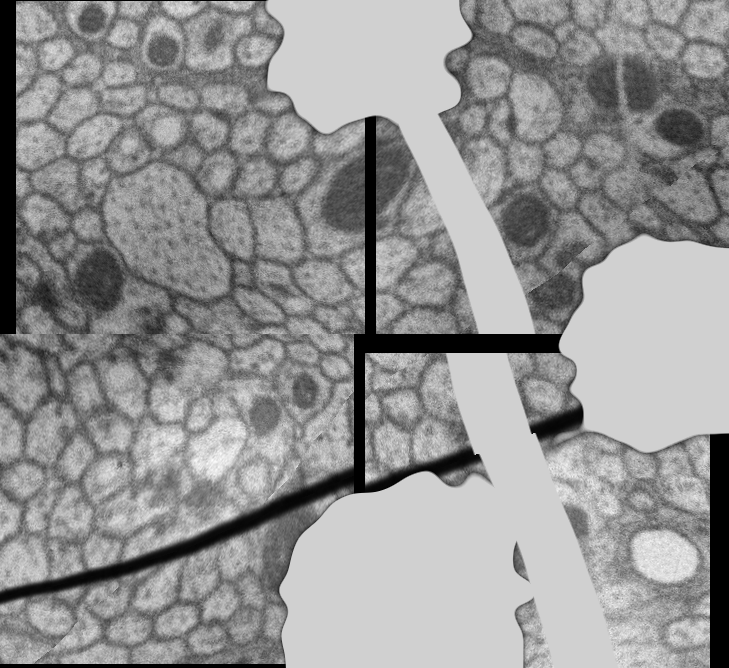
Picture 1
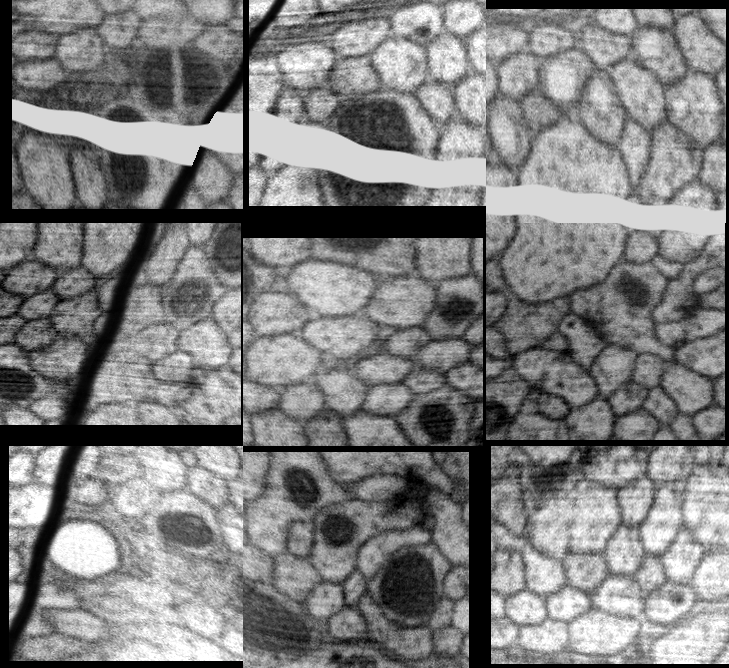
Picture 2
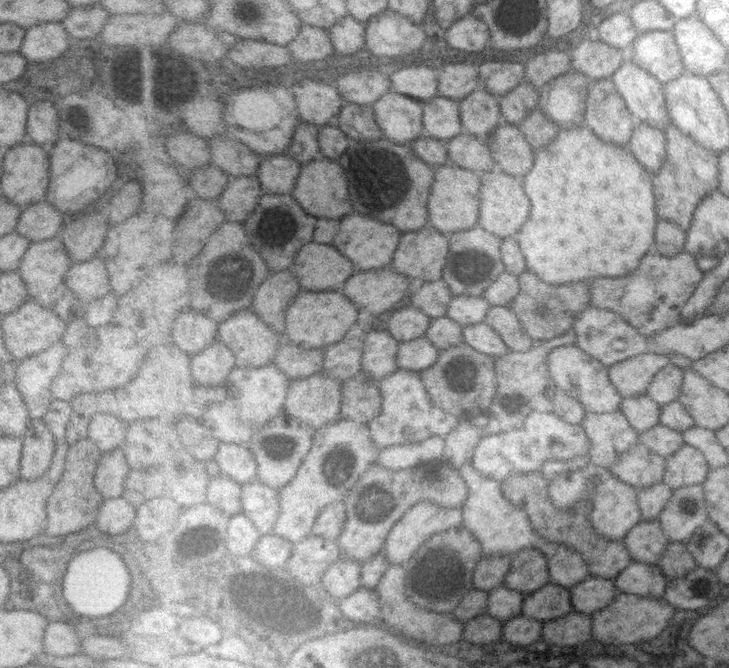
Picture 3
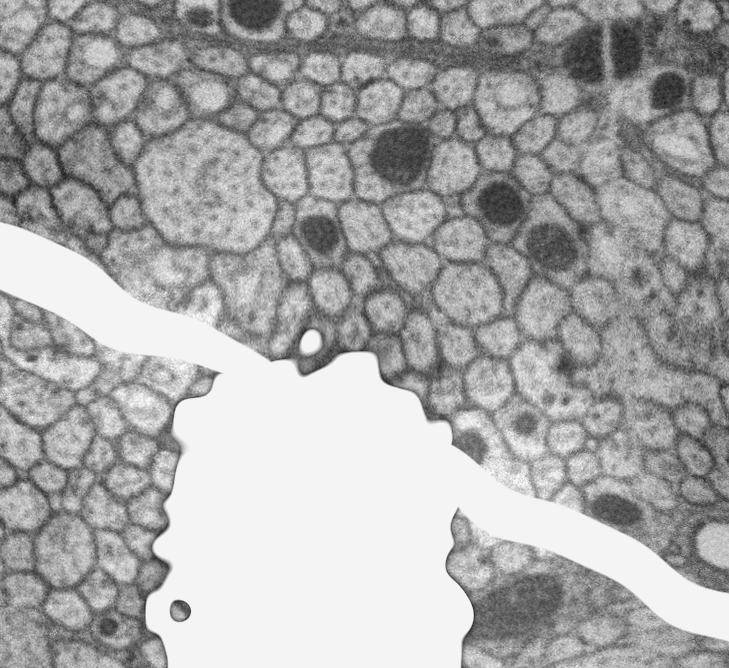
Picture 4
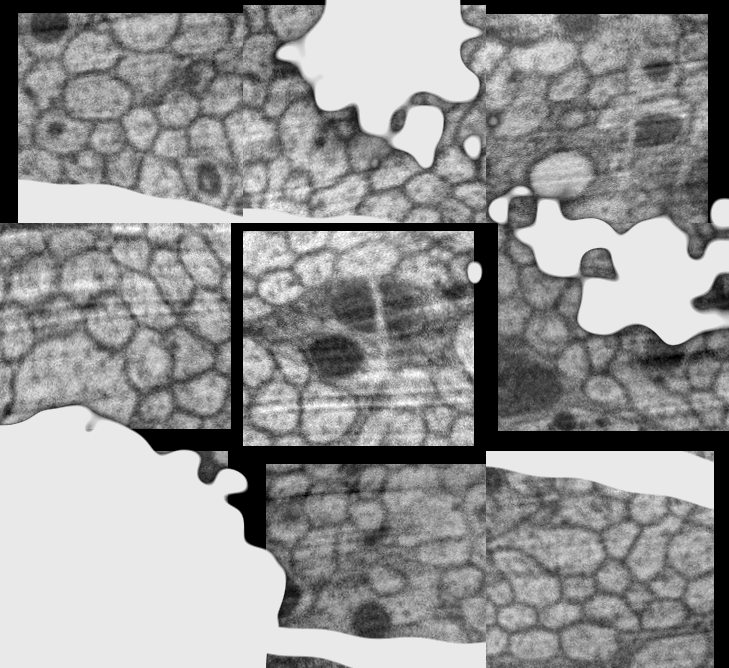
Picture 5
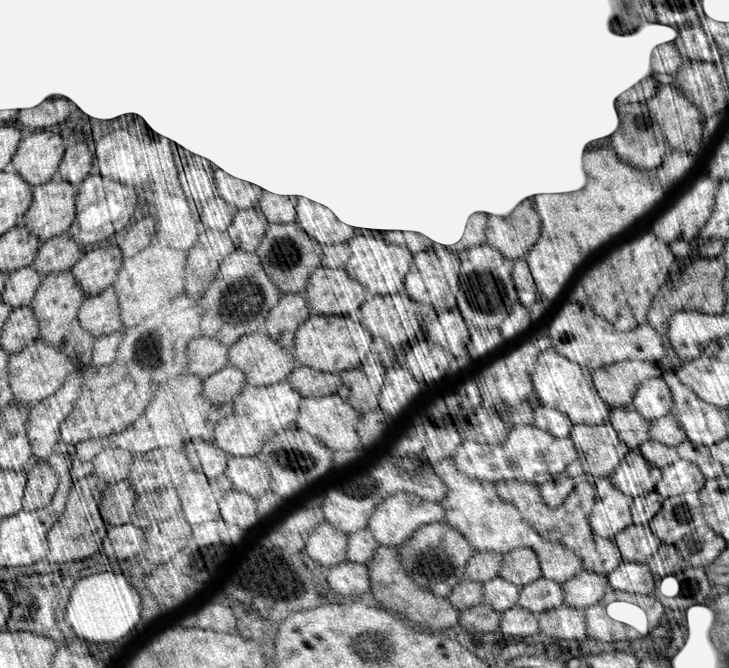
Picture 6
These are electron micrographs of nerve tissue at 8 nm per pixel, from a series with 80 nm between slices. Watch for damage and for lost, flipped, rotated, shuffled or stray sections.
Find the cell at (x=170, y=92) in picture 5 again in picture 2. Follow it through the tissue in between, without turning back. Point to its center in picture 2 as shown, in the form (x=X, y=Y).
(x=385, y=369)

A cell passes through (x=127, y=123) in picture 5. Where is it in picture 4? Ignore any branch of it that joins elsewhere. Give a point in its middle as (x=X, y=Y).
(x=417, y=340)

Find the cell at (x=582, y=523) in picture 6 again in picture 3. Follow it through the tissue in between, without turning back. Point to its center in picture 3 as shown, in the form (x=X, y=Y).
(x=608, y=559)

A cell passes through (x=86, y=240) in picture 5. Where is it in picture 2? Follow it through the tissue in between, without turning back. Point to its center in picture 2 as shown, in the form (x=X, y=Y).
(x=547, y=40)

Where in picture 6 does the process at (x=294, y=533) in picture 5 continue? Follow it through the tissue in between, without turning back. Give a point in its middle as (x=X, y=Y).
(x=21, y=326)

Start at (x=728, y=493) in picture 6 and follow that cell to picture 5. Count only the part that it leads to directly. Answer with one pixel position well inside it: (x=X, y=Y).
(x=695, y=552)

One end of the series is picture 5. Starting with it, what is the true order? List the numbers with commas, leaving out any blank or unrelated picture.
5, 1, 2, 4, 3, 6

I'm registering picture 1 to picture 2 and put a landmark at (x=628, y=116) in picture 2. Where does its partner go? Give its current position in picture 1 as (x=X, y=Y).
(x=103, y=150)

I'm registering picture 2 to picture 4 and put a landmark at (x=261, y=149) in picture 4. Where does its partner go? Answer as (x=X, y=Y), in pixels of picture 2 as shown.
(x=519, y=162)

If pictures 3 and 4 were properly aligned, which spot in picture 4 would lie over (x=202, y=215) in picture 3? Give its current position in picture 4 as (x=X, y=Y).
(x=567, y=184)

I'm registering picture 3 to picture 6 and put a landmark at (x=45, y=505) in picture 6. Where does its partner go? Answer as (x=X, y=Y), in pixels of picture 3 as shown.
(x=42, y=469)

